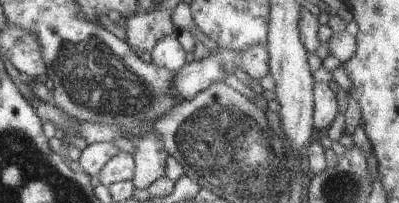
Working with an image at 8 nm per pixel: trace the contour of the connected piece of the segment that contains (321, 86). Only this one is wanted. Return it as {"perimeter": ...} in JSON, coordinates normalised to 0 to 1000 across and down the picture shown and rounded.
{"perimeter":[[[787,404],[784,512],[787,631],[794,650],[822,640],[850,557],[842,468],[822,409]]]}

